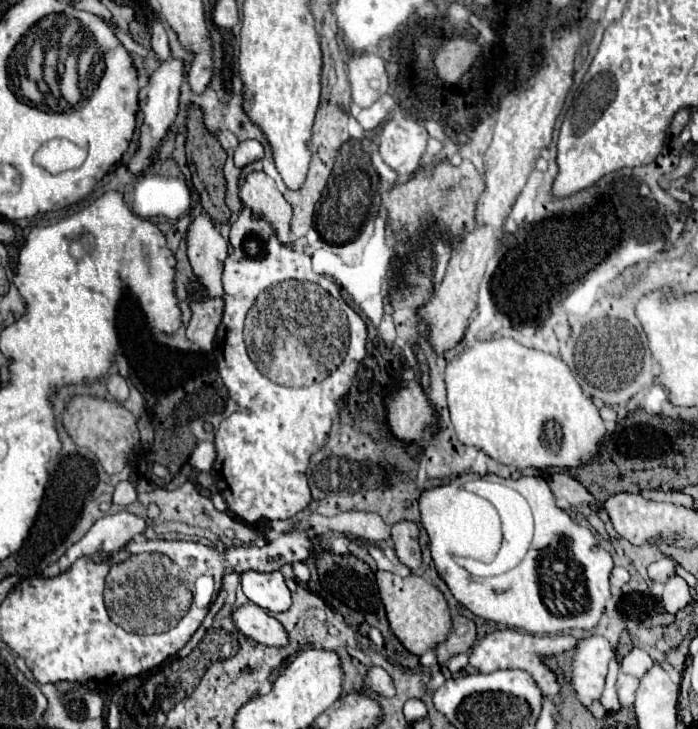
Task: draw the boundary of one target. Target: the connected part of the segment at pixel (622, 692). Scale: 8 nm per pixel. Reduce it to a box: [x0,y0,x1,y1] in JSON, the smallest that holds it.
[617,672,639,706]

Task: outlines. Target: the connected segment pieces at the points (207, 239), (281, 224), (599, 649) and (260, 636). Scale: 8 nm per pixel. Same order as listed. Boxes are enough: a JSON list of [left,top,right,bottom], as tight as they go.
[[187,214,227,296],[239,172,291,244],[571,634,615,706],[231,604,287,646]]

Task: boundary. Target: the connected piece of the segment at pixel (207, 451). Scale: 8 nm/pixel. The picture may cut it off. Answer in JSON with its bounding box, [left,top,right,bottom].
[189,441,215,471]

